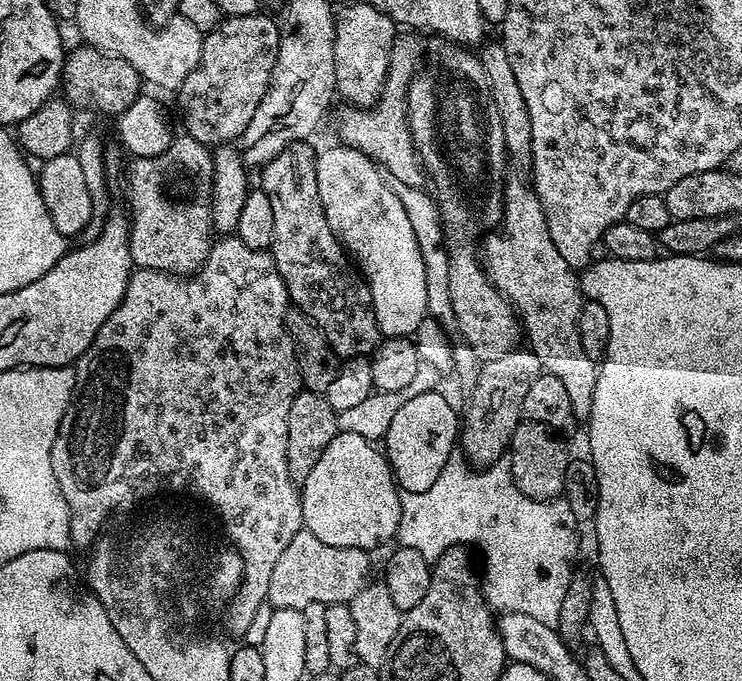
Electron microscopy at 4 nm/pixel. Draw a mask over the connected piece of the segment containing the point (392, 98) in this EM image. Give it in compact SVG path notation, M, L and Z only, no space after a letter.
M408 34L397 35L392 43L388 77L384 89L380 92L378 103L371 108L345 107L345 112L340 116L339 143L349 148L359 148L362 154L375 160L393 181L406 182L408 186L423 189L426 173L420 166L420 156L416 152L412 131L408 125L408 87L418 71L416 59L420 56L420 44L404 35Z

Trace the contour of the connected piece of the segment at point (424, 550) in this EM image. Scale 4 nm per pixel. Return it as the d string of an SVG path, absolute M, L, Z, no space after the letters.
M453 454L448 459L448 464L442 470L442 474L438 474L438 482L434 482L434 486L430 486L430 490L422 490L421 492L401 491L400 525L396 531L395 539L398 541L399 547L418 550L418 554L429 558L441 556L447 548L453 546L469 546L468 544L473 544L474 547L480 548L481 554L484 555L482 591L485 600L488 601L488 607L493 610L499 610L501 613L517 612L518 614L530 614L530 618L538 618L538 622L546 622L554 626L558 622L558 612L562 610L562 598L566 595L566 586L570 586L570 578L574 575L572 563L575 562L576 555L580 552L579 530L581 529L574 518L574 513L570 510L570 506L565 499L535 500L534 498L526 498L526 494L522 494L522 490L518 490L518 486L514 482L507 459L501 458L494 464L481 467L479 470L473 470L467 460Z

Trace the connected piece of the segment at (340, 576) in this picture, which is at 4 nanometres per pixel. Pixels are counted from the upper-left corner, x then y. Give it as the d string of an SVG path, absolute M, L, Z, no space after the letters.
M301 530L290 538L290 546L282 550L278 566L274 566L274 578L270 578L267 603L273 609L297 608L303 610L310 602L323 604L347 604L369 583L369 553L362 548L326 546L326 542L314 538L307 530Z

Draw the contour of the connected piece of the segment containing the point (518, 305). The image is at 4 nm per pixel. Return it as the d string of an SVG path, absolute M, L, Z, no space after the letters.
M511 180L503 185L504 215L498 227L482 240L482 267L489 282L516 309L527 347L538 358L541 369L562 381L570 393L577 421L584 422L592 413L598 367L597 361L586 358L578 334L578 318L586 300L573 265L565 262L554 247L542 202L525 181L524 185L520 180Z

